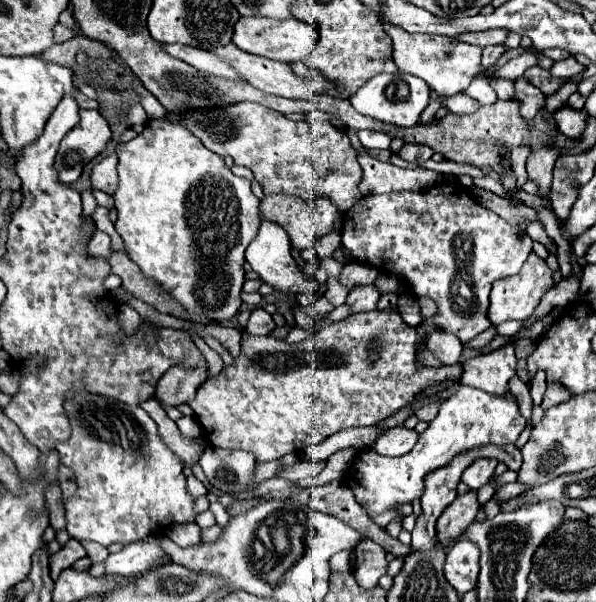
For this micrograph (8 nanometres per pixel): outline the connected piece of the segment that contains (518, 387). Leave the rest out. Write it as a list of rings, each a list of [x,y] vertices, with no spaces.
[[[515,375],[509,381],[509,388],[511,394],[518,402],[520,413],[527,420],[527,423],[530,424],[533,401],[528,386],[522,382],[517,375]]]

